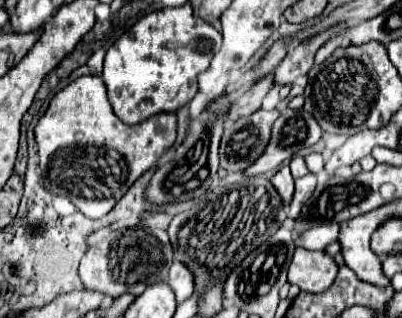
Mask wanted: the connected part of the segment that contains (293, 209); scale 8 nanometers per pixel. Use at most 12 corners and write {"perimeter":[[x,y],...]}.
{"perimeter":[[313,173],[295,179],[295,195],[287,215],[295,221],[315,191]]}

